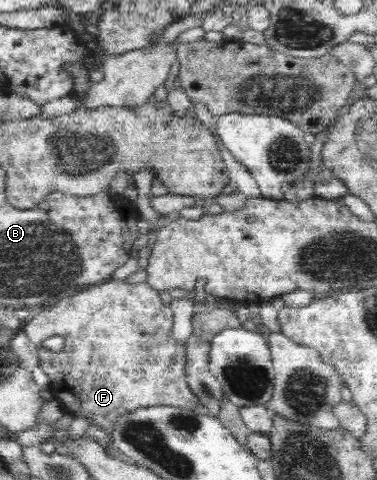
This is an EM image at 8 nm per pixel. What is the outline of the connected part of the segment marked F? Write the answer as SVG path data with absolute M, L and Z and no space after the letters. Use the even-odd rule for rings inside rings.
M110 278L64 297L47 309L43 307L41 313L22 324L21 330L39 348L40 366L50 379L48 388L53 399L57 399L75 417L91 417L93 425L111 432L120 416L135 412L135 409L167 405L205 413L185 380L186 342L179 342L171 336L173 323L172 309L163 304L159 292L147 281L129 284L126 280ZM55 335L64 339L64 348L59 352L41 344Z

